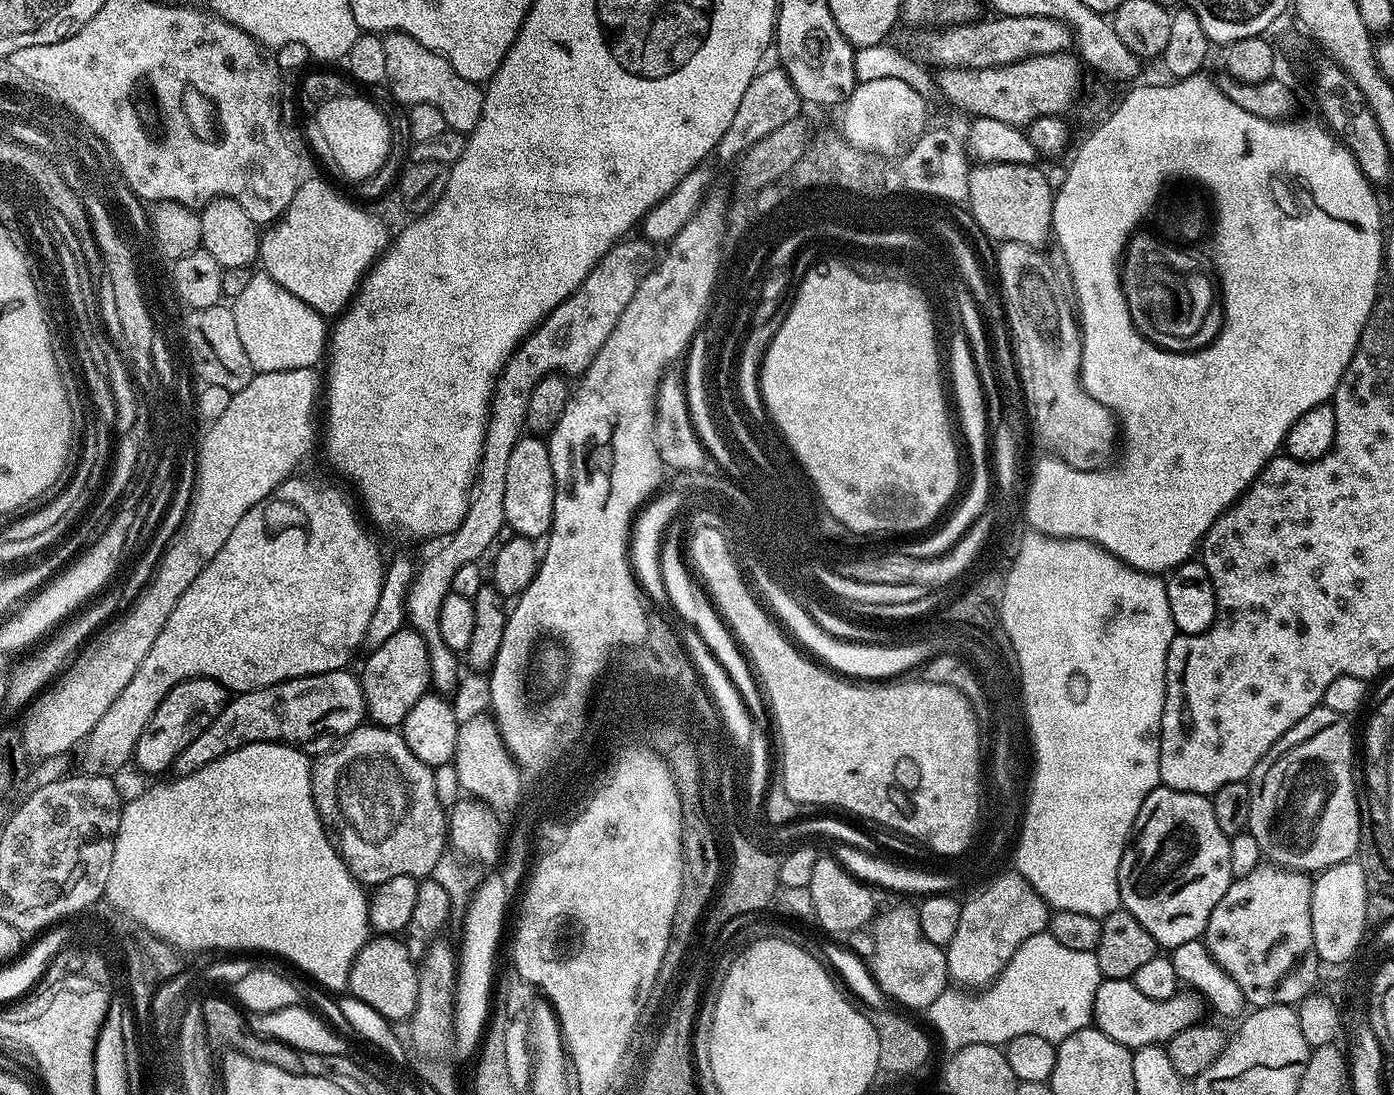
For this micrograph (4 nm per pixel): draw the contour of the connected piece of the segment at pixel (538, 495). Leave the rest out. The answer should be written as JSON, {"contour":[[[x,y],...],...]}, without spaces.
{"contour":[[[521,435],[516,441],[514,450],[510,450],[510,458],[506,462],[504,475],[504,502],[502,505],[503,523],[517,536],[527,536],[536,542],[547,537],[552,531],[554,518],[554,498],[556,483],[554,482],[554,466],[550,462],[548,445],[539,436]]]}

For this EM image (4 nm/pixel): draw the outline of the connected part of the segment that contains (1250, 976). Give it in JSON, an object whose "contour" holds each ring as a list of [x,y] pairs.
{"contour":[[[1262,862],[1250,874],[1235,877],[1222,894],[1222,902],[1214,906],[1202,940],[1218,966],[1238,984],[1253,1009],[1286,1004],[1299,1005],[1316,984],[1318,957],[1312,929],[1312,886],[1309,873],[1281,868],[1279,864]]]}

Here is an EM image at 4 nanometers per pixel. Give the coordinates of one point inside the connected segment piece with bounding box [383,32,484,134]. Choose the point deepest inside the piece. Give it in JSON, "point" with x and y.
{"point":[418,75]}

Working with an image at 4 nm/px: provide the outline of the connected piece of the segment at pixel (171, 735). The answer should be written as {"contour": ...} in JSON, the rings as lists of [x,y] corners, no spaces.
{"contour":[[[198,678],[197,680],[183,680],[170,694],[166,694],[164,701],[154,710],[150,722],[142,730],[136,743],[134,764],[144,772],[164,772],[175,765],[178,754],[222,714],[224,705],[230,699],[229,693],[218,682]]]}

